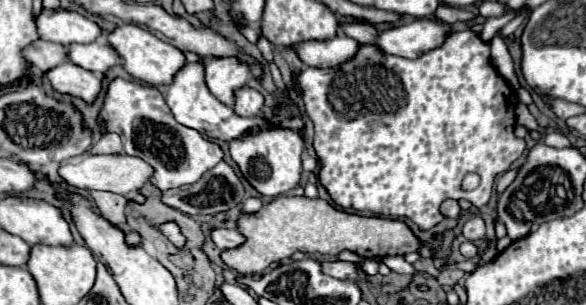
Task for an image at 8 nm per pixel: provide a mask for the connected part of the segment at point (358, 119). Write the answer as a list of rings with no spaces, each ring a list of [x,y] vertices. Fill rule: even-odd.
[[[452,31],[452,33],[446,35],[446,39],[444,39],[444,43],[440,47],[422,53],[418,59],[402,59],[402,57],[394,57],[394,55],[384,55],[374,45],[362,45],[358,55],[352,61],[348,61],[342,67],[338,67],[338,69],[322,71],[322,69],[306,67],[298,75],[298,87],[302,91],[308,117],[312,119],[314,129],[316,129],[314,151],[316,151],[318,161],[320,161],[318,179],[320,179],[322,187],[328,191],[328,195],[332,197],[332,201],[336,205],[340,205],[342,209],[346,209],[346,211],[372,211],[372,213],[384,215],[384,217],[406,217],[406,219],[414,221],[422,231],[428,231],[428,229],[432,229],[434,225],[438,225],[442,221],[440,205],[446,199],[456,199],[456,201],[458,199],[468,199],[474,207],[484,207],[490,201],[490,197],[492,197],[496,177],[502,175],[504,171],[508,171],[510,165],[526,149],[524,139],[516,139],[514,137],[516,97],[514,97],[510,85],[490,65],[490,43],[484,43],[478,37],[478,33],[474,33],[474,31]],[[470,171],[478,173],[482,181],[480,181],[480,185],[474,191],[464,191],[462,189],[462,179]]]

